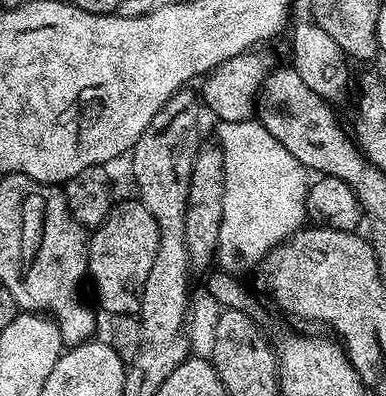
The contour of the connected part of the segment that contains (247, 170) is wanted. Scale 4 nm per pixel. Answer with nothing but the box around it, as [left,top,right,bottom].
[216,121,308,276]

